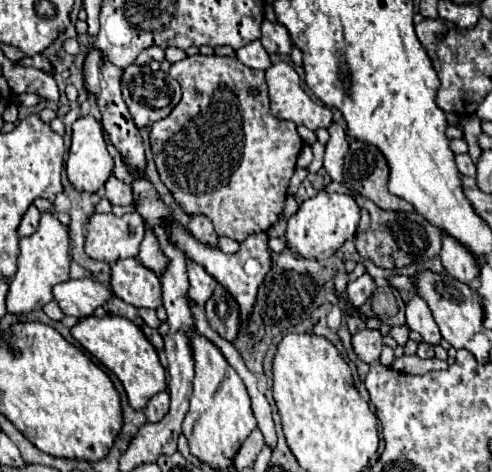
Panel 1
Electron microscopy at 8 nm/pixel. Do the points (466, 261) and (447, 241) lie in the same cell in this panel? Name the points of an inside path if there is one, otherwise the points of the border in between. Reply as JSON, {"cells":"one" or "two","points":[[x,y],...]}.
{"cells":"one","points":[[456,251]]}

